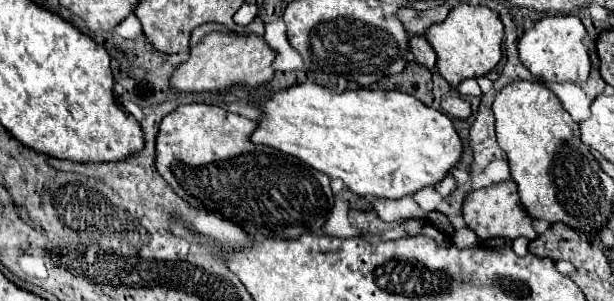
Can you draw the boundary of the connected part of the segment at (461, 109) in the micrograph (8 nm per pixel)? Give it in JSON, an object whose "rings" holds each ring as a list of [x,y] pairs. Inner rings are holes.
{"rings":[[[448,97],[442,107],[452,115],[452,117],[458,117],[458,119],[466,119],[472,115],[472,107],[470,107],[470,101],[466,101],[464,97]]]}

